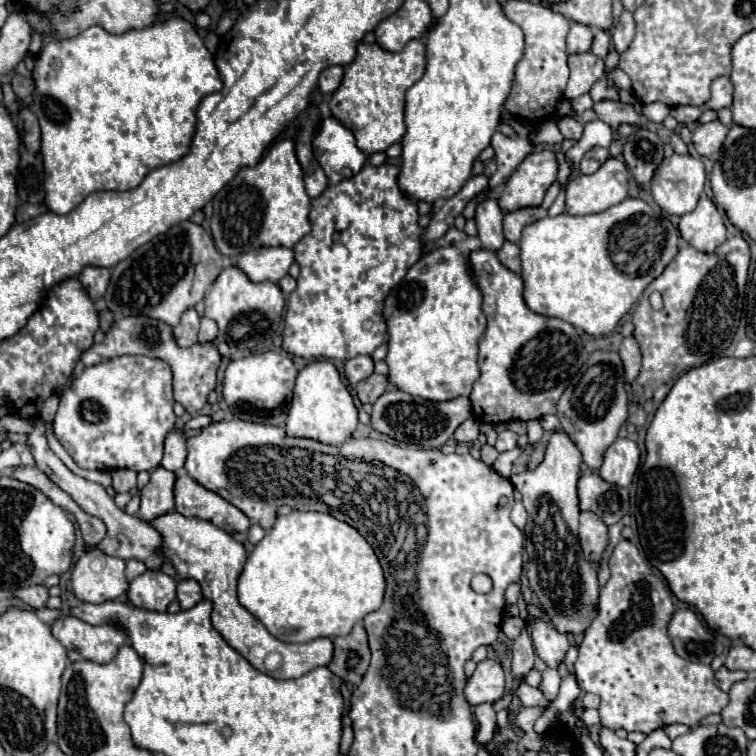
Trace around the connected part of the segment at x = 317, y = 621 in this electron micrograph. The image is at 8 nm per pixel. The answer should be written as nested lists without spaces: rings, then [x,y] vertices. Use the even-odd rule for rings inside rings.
[[[293,510],[287,516],[279,516],[275,526],[249,554],[239,578],[239,602],[281,642],[347,636],[359,620],[381,606],[383,594],[383,568],[367,540],[347,522],[321,512]]]

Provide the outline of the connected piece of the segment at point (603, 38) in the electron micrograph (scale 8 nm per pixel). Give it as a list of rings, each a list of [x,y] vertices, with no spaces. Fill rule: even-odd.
[[[595,30],[595,38],[593,38],[593,46],[591,46],[591,52],[599,58],[605,58],[607,52],[611,48],[611,36],[609,32],[605,30]]]

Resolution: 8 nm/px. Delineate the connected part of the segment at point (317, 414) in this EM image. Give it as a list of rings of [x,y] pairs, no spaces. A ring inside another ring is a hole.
[[[327,360],[307,364],[295,380],[291,410],[287,418],[287,434],[293,438],[309,438],[321,444],[341,446],[345,440],[351,438],[355,426],[357,426],[357,408],[353,404],[349,390],[341,382],[337,368]]]

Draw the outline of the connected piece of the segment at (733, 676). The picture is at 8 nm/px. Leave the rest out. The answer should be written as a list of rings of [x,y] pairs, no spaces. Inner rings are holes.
[[[721,666],[717,672],[715,672],[715,680],[717,680],[717,686],[723,690],[723,692],[727,692],[735,682],[739,682],[739,680],[745,680],[747,678],[747,672],[743,672],[743,670],[727,670],[725,666]]]

